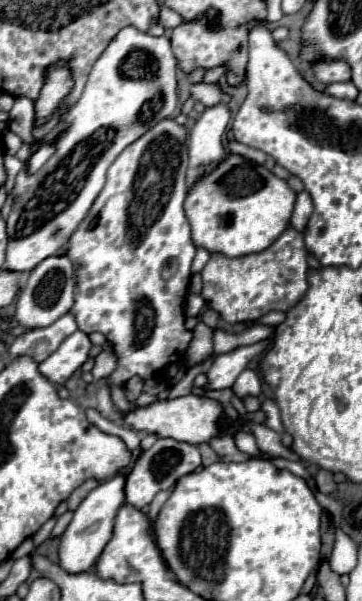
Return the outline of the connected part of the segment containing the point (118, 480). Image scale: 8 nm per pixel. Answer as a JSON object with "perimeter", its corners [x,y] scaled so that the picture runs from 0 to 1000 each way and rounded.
{"perimeter":[[[318,789],[312,795],[279,802],[262,815],[251,815],[246,825],[218,839],[163,908],[163,942],[174,948],[213,955],[213,952],[246,952],[262,942],[290,905],[307,899],[318,855],[329,842],[345,835],[345,799],[351,789]]]}

